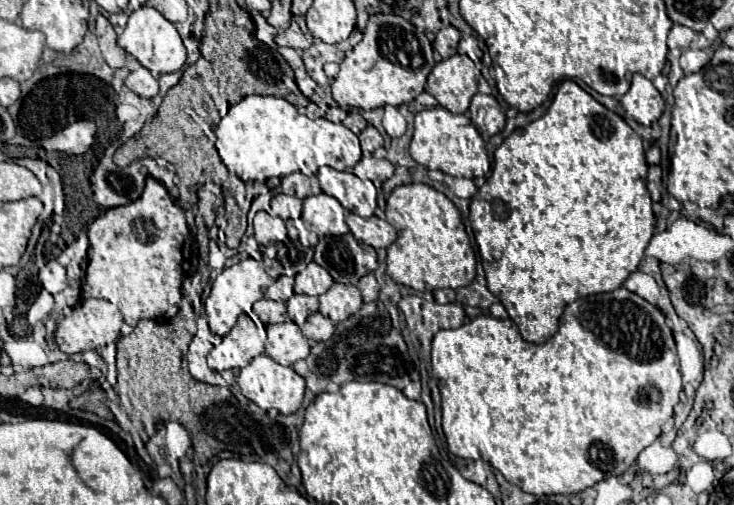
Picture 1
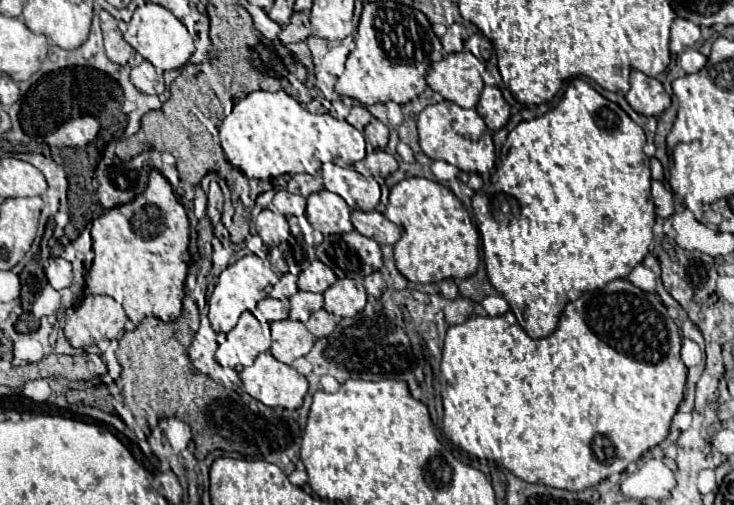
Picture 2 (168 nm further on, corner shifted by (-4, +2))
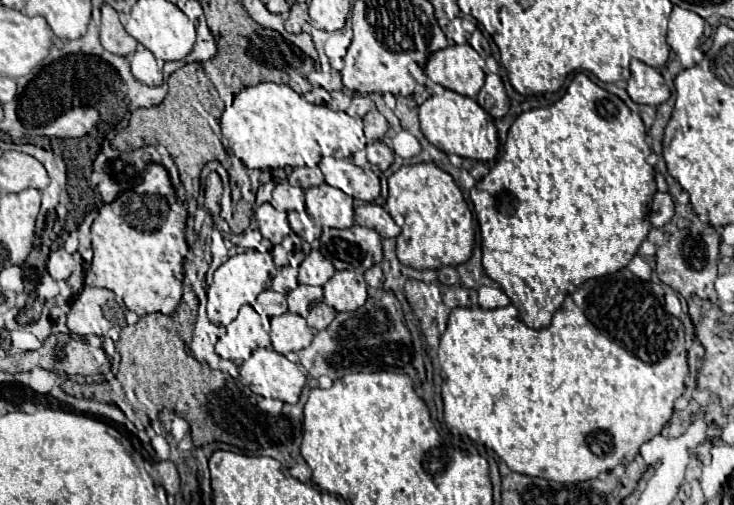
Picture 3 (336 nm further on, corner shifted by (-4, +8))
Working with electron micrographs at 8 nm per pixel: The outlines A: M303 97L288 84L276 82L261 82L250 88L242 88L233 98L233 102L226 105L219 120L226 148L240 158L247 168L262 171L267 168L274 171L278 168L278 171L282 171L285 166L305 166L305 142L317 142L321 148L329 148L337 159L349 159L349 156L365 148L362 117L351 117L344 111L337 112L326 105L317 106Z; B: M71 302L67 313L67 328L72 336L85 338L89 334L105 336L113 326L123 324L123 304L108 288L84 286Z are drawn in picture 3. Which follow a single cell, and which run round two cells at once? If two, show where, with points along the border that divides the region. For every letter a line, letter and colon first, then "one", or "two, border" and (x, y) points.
A: one
B: one

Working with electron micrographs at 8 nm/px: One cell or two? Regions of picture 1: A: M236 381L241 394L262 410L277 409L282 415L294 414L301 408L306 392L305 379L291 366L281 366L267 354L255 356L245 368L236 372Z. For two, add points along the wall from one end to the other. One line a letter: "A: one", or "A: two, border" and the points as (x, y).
A: one

